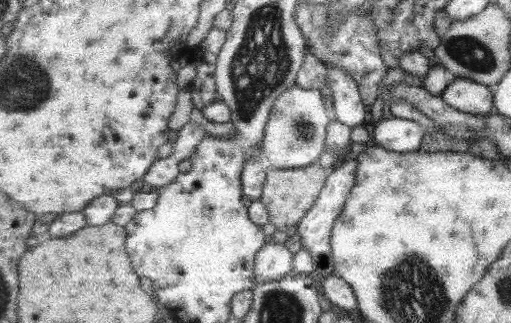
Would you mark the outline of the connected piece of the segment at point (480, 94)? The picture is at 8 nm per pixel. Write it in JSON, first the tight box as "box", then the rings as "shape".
{"box":[441,77,495,115],"shape":[[[456,77],[447,84],[441,96],[446,103],[460,111],[474,115],[488,115],[495,106],[494,88],[468,78]]]}

